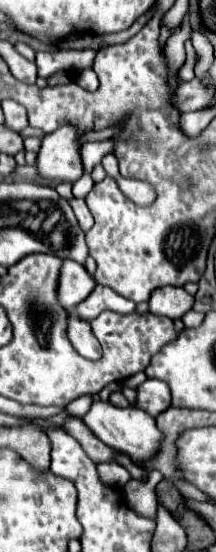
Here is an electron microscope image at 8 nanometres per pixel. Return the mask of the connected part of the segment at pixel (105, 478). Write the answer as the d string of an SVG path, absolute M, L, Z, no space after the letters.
M104 462L104 464L98 464L96 466L98 470L98 476L104 484L110 484L110 486L118 486L122 488L128 480L130 480L130 474L124 466L116 464L116 462Z

